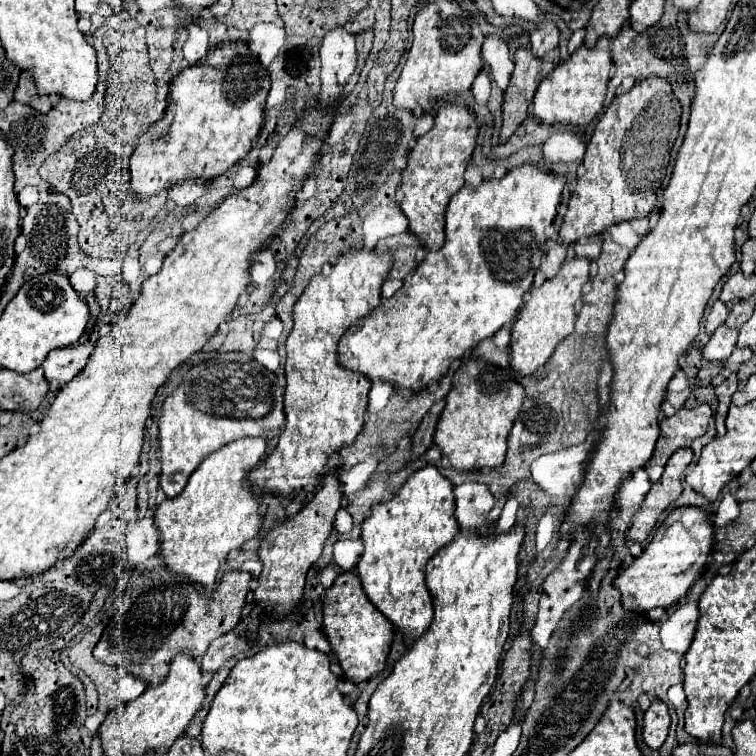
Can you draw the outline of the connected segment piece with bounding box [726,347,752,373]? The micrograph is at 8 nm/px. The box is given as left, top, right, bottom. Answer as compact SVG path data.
M736 347L736 349L732 351L732 355L728 357L728 361L726 361L726 367L736 373L738 367L740 367L744 361L748 361L750 357L752 357L752 349L740 349L740 347Z

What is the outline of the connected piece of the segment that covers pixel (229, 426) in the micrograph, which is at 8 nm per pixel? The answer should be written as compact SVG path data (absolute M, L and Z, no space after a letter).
M218 353L218 355L214 355L212 359L208 359L208 361L204 361L204 363L200 363L200 365L194 365L186 375L184 375L184 381L178 385L178 389L172 393L172 395L168 395L166 399L164 399L164 405L162 405L162 417L158 419L158 437L160 437L160 463L162 463L162 473L160 473L160 487L162 487L162 491L166 493L166 497L176 497L176 495L180 495L182 491L184 491L184 487L186 487L186 483L188 483L188 479L190 479L190 475L196 471L196 467L210 455L210 453L214 453L214 451L218 451L220 447L224 447L226 443L232 443L232 441L236 441L236 439L242 439L242 437L268 437L268 433L270 431L274 431L274 429L278 429L278 427L282 427L284 425L284 405L282 405L282 387L278 385L278 377L272 373L272 371L268 371L266 367L262 367L260 363L256 363L252 357L248 357L246 353Z

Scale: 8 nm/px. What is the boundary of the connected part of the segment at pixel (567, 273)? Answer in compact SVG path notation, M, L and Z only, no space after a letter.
M576 257L564 263L556 277L544 281L540 287L530 291L526 305L520 309L510 335L510 367L522 375L530 377L536 373L554 353L554 349L574 331L576 309L574 303L582 297L582 287L590 279L590 261Z

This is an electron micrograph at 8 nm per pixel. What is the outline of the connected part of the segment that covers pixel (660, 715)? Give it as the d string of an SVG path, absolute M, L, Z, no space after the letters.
M660 699L652 703L648 713L644 713L644 725L642 725L642 739L650 749L660 749L666 741L670 731L670 713L668 705Z

